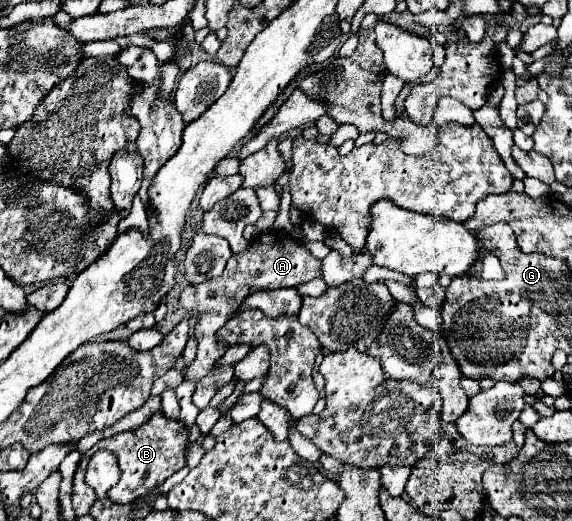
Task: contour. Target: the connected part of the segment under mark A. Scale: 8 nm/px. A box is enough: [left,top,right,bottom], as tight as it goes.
[176,231,320,427]

